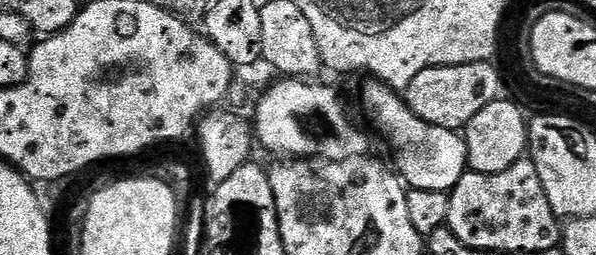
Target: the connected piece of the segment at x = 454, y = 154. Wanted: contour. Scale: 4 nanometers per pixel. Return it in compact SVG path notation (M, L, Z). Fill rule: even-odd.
M375 77L369 78L360 91L360 101L369 119L388 136L396 157L395 170L409 188L448 193L469 170L465 136L461 132L429 125L416 117L405 98L386 83Z

